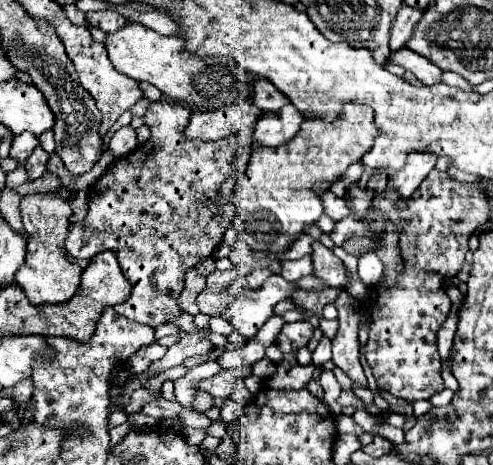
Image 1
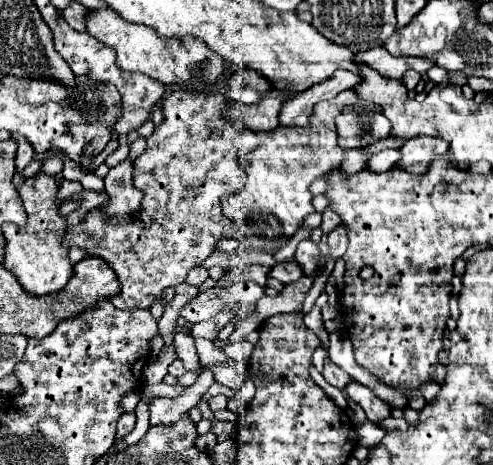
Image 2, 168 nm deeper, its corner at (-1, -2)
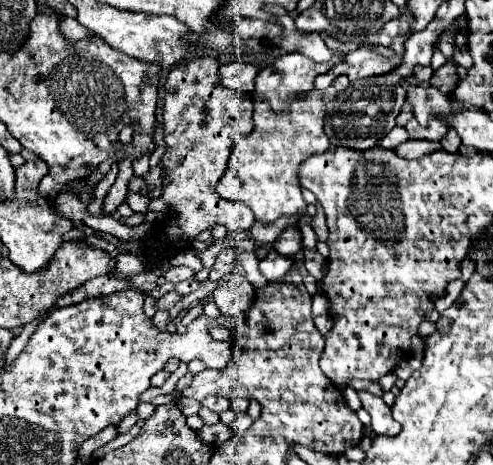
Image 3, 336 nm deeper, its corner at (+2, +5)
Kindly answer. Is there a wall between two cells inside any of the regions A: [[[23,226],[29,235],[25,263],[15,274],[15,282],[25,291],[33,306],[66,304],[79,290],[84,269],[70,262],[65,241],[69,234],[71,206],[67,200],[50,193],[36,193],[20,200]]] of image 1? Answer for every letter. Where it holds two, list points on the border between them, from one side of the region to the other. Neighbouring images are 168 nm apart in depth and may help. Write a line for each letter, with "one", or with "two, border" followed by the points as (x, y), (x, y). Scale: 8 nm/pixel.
A: one

